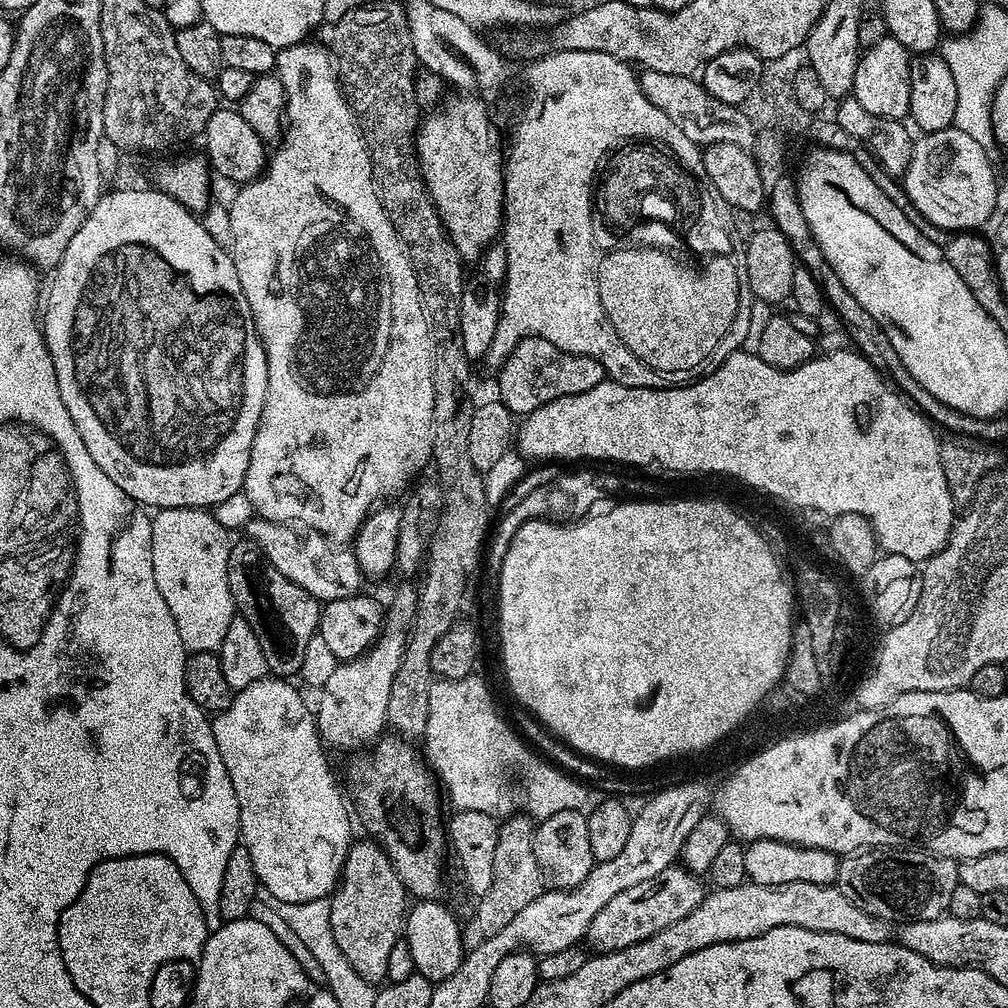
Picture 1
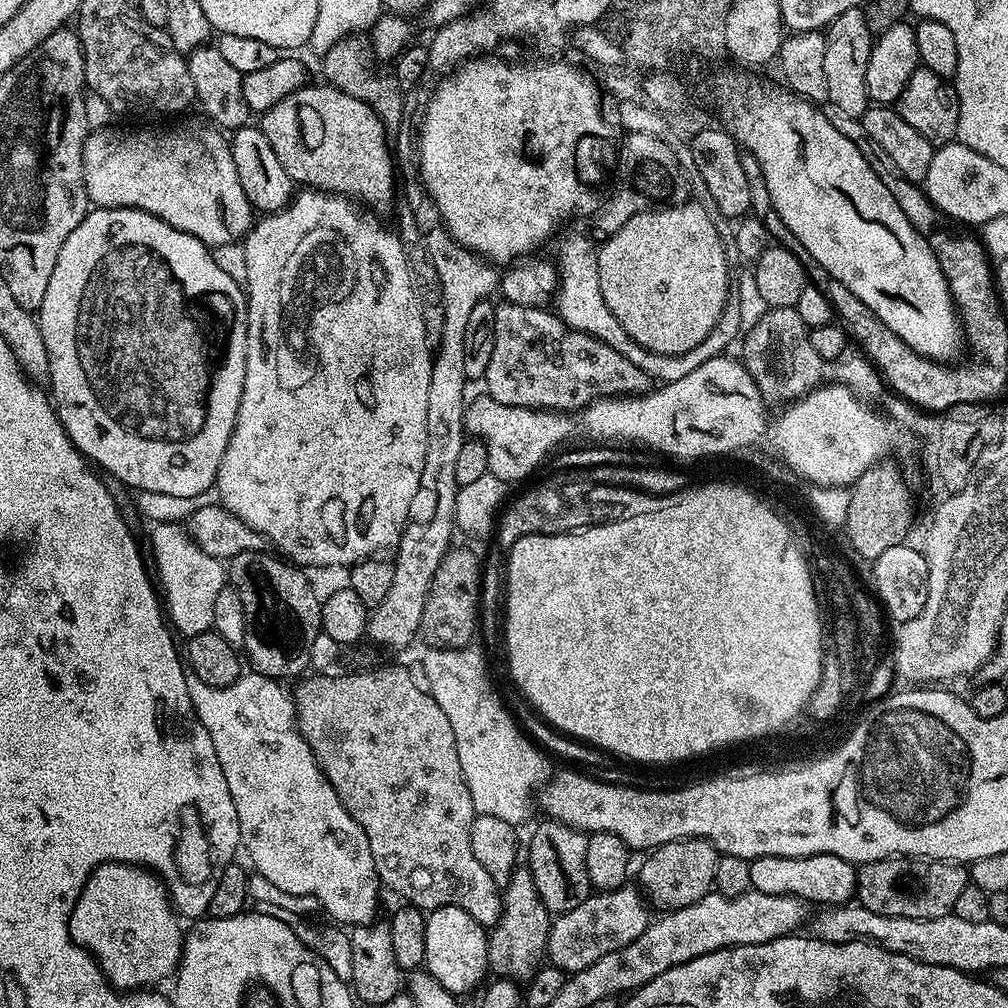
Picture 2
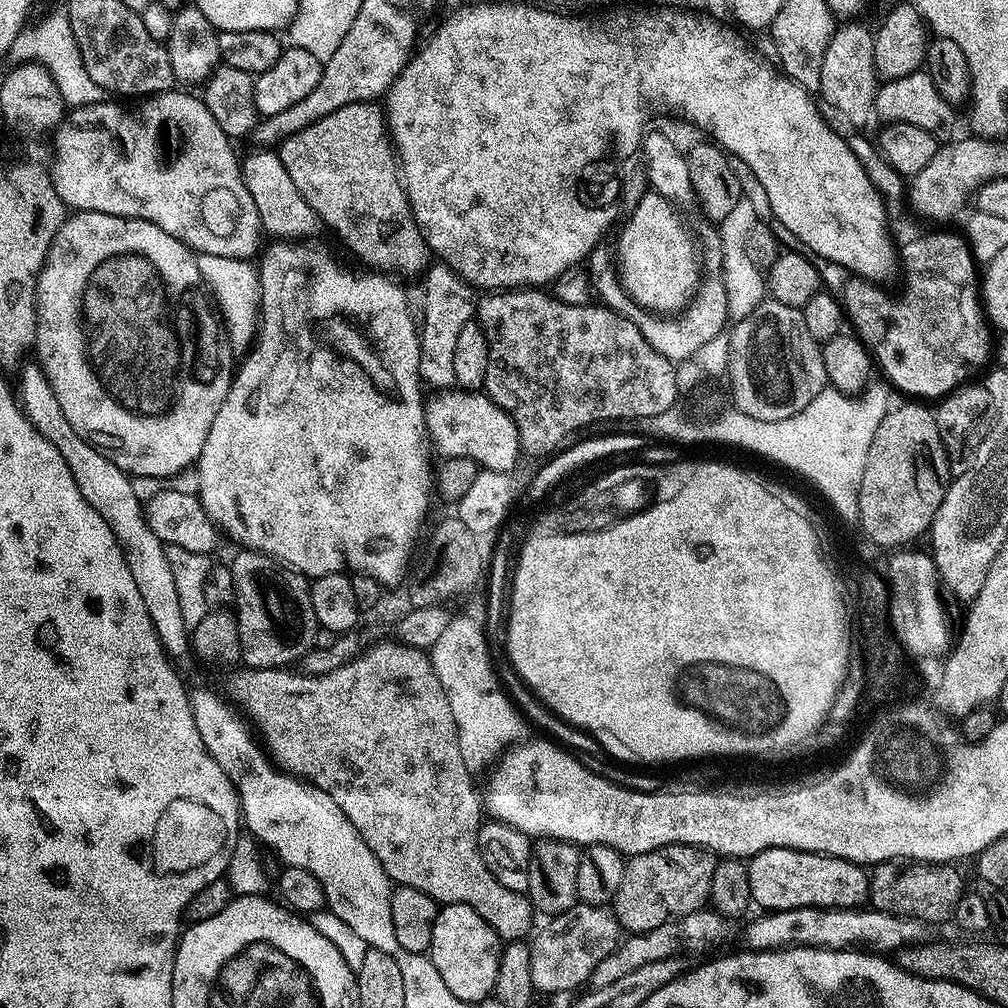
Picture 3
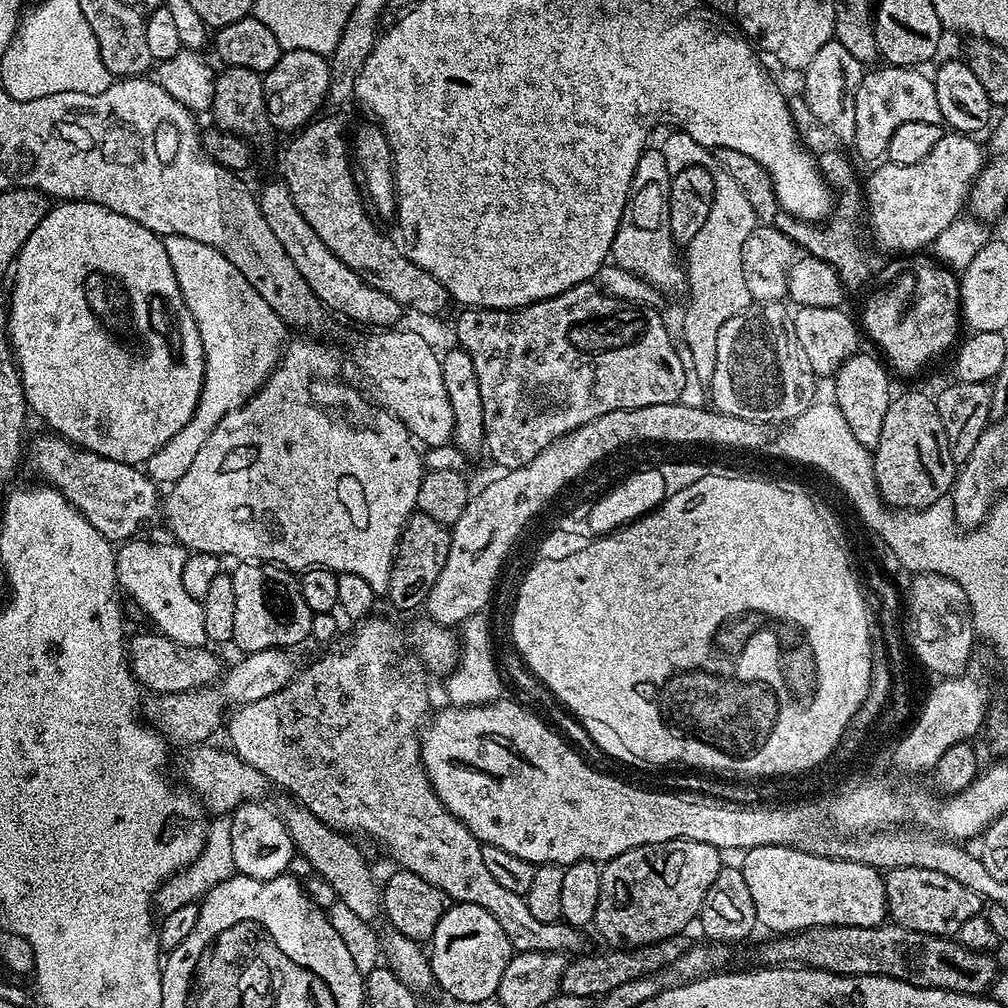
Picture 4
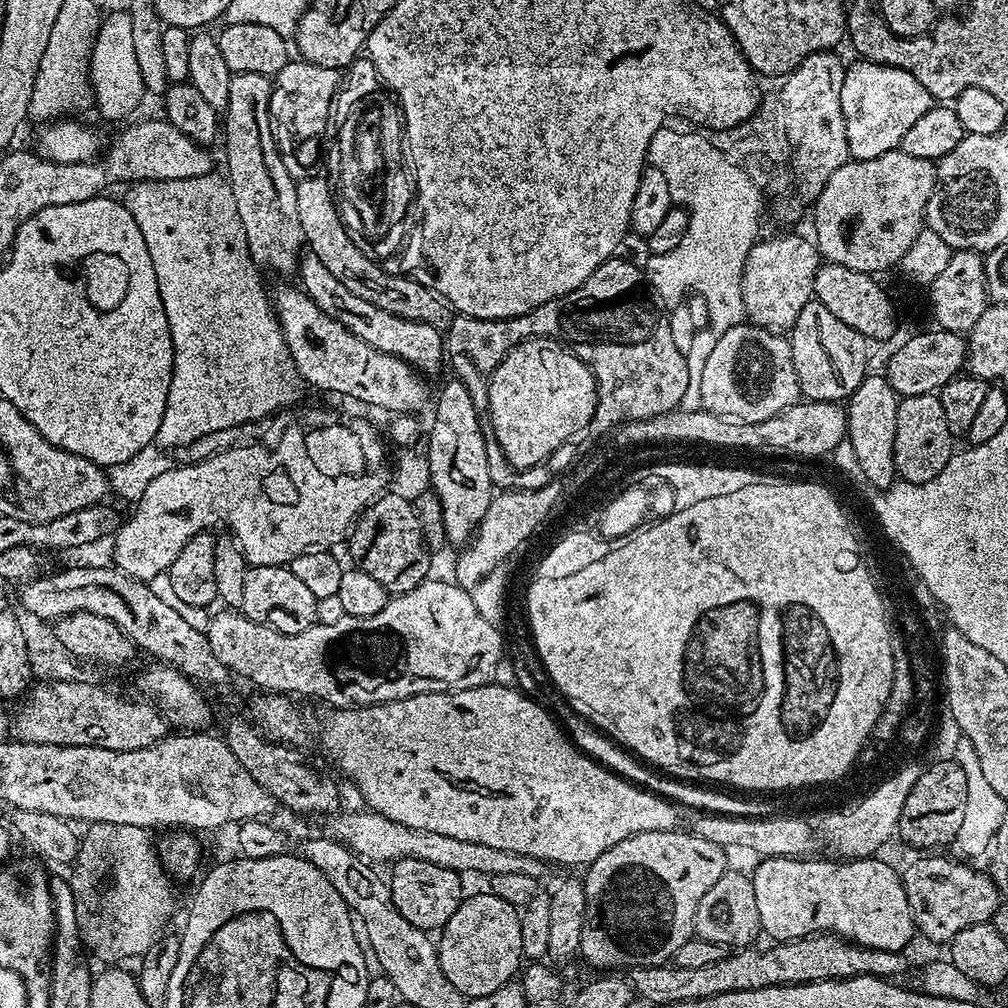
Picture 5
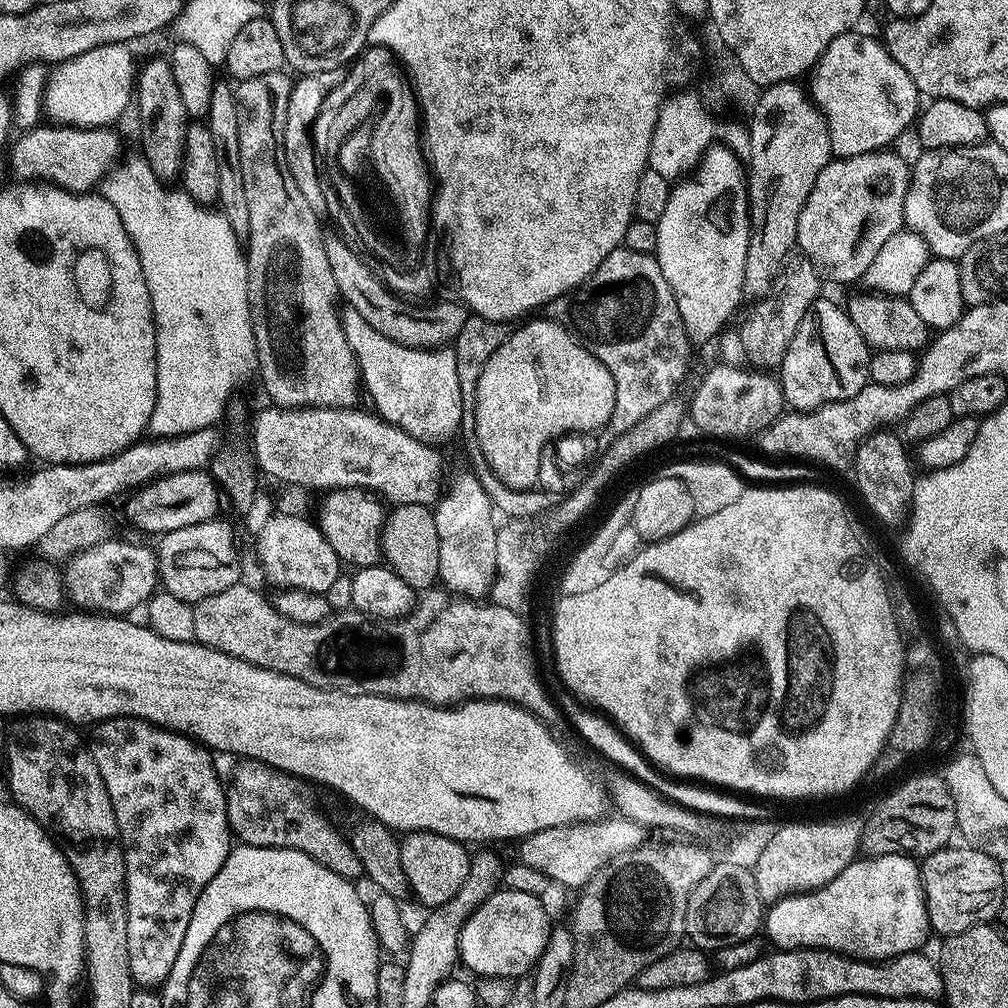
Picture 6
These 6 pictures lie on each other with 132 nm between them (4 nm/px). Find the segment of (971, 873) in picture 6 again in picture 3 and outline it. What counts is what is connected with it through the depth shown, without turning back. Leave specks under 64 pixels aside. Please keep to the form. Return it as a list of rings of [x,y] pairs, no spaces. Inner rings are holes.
[[[896,862],[877,864],[871,869],[868,881],[868,900],[878,912],[907,916],[925,925],[940,924],[943,920],[953,919],[961,896],[966,891],[964,880],[955,872],[951,863],[926,864],[912,862],[901,870]],[[928,923],[928,924],[927,924]]]

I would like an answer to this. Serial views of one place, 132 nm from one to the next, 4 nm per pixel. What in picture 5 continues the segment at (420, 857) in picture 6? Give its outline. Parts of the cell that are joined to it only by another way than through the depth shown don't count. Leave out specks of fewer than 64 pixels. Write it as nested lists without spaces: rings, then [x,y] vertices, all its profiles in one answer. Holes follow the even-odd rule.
[[[406,858],[397,860],[391,865],[390,885],[394,906],[406,921],[421,928],[429,934],[442,930],[446,922],[458,910],[458,906],[466,898],[461,873],[446,870],[446,866],[434,866],[434,862],[422,862],[422,858]]]

